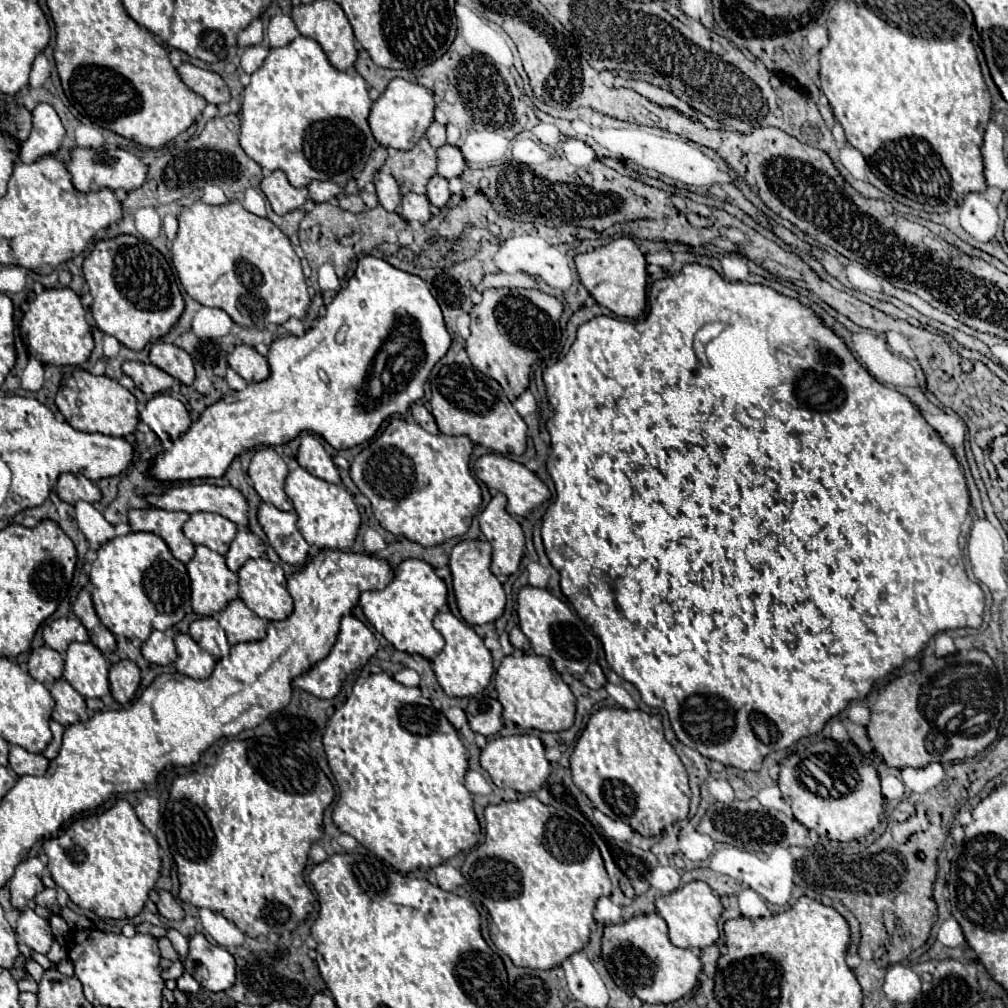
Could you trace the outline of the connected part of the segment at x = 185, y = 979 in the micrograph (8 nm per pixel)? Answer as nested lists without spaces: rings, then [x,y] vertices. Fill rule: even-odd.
[[[184,973],[184,975],[178,979],[178,989],[184,991],[184,993],[190,993],[190,995],[196,995],[198,989],[200,989],[200,985],[198,985],[198,981],[196,981],[190,973]]]

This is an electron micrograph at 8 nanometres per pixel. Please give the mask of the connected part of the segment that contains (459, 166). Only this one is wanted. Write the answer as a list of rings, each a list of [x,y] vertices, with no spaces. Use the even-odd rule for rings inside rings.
[[[442,145],[438,149],[438,173],[446,179],[458,177],[466,169],[466,161],[458,147],[454,145]]]

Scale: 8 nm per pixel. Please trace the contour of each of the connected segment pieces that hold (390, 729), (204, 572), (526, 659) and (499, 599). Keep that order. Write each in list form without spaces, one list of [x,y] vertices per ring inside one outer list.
[[[378,673],[378,675],[368,675],[366,679],[358,681],[354,685],[352,695],[346,699],[346,703],[342,707],[336,709],[336,713],[328,719],[326,725],[326,733],[324,733],[324,751],[328,757],[328,765],[332,769],[332,775],[338,783],[340,789],[340,799],[334,807],[334,823],[338,825],[338,829],[342,833],[352,835],[360,845],[364,845],[366,849],[370,849],[372,853],[376,853],[378,857],[382,857],[386,863],[390,863],[396,871],[400,873],[410,873],[416,871],[420,867],[424,869],[432,869],[444,861],[448,861],[450,857],[458,855],[464,849],[470,849],[478,843],[480,839],[480,823],[474,815],[472,809],[472,795],[464,785],[464,775],[468,771],[468,757],[466,757],[466,747],[462,743],[462,739],[458,737],[456,729],[448,723],[448,719],[444,717],[442,711],[438,711],[430,699],[426,699],[422,695],[422,691],[416,687],[406,687],[402,683],[398,683],[394,677],[390,677],[388,673]]]
[[[196,545],[196,555],[186,565],[192,583],[192,609],[198,615],[216,615],[228,607],[230,601],[238,599],[238,575],[230,571],[220,553],[214,553],[206,545]]]
[[[528,653],[504,657],[496,671],[496,691],[498,701],[504,707],[504,719],[510,719],[522,729],[564,731],[574,723],[576,697],[546,657]]]
[[[462,541],[452,549],[450,555],[450,571],[452,571],[452,585],[456,603],[460,609],[460,615],[470,625],[484,625],[490,621],[496,621],[506,607],[506,595],[502,589],[502,583],[492,575],[490,571],[492,561],[492,547],[488,541]]]

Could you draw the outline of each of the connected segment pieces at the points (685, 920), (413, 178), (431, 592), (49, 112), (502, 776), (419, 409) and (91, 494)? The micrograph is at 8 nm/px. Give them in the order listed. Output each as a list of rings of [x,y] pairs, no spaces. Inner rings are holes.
[[[690,881],[690,883],[682,885],[680,889],[658,897],[656,909],[664,917],[668,931],[670,931],[670,941],[676,947],[704,949],[718,941],[718,919],[720,919],[724,907],[720,903],[720,897],[704,881]]]
[[[422,137],[410,151],[388,149],[386,167],[404,193],[426,193],[426,183],[436,175],[436,149]]]
[[[408,559],[400,563],[400,567],[396,569],[396,577],[382,591],[362,593],[360,605],[368,623],[378,633],[382,633],[386,641],[392,643],[398,651],[418,653],[426,659],[434,659],[442,651],[444,639],[434,629],[432,619],[438,613],[438,609],[446,603],[446,597],[446,583],[434,573],[434,569],[422,559]]]
[[[40,103],[32,111],[32,121],[34,127],[30,131],[30,137],[26,143],[22,143],[18,153],[24,163],[32,163],[38,157],[56,153],[64,143],[64,135],[66,135],[58,113],[48,103]]]
[[[510,735],[488,741],[480,755],[482,769],[488,771],[494,785],[510,787],[518,793],[536,793],[550,775],[550,763],[544,757],[544,745],[534,735]]]
[[[422,401],[414,403],[414,405],[412,405],[412,409],[410,409],[410,413],[412,413],[414,421],[416,421],[422,429],[426,429],[428,433],[434,433],[434,435],[438,435],[438,433],[440,433],[440,431],[438,431],[438,427],[436,427],[434,415],[432,415],[424,405],[422,405]]]
[[[64,473],[60,475],[58,483],[56,483],[56,493],[62,501],[74,505],[76,501],[88,501],[88,503],[94,503],[94,501],[100,501],[100,489],[90,481],[86,479],[84,475],[74,475],[74,473]]]

